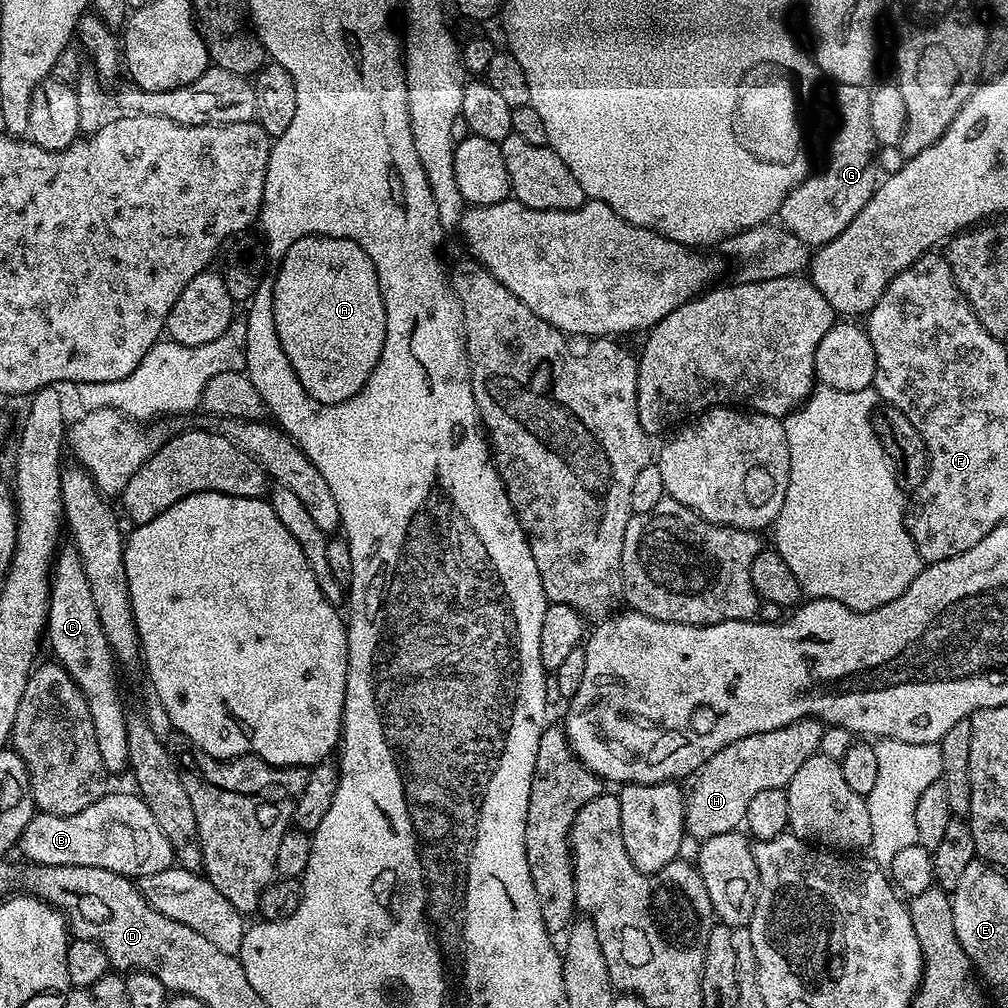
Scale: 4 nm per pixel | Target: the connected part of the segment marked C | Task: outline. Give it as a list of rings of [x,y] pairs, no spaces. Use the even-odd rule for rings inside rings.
[[[65,543],[57,551],[51,578],[47,647],[48,644],[52,647],[52,652],[56,655],[53,656],[55,663],[61,664],[70,678],[74,678],[78,690],[82,690],[82,698],[86,698],[86,706],[90,706],[90,722],[94,722],[94,738],[98,742],[98,751],[102,754],[102,766],[106,766],[109,774],[127,773],[130,758],[130,746],[126,743],[128,712],[120,697],[120,684],[116,681],[118,665],[110,650],[110,642],[106,642],[106,634],[102,634],[102,622],[98,622],[94,593],[90,590],[86,569],[82,566],[82,558],[74,543]]]

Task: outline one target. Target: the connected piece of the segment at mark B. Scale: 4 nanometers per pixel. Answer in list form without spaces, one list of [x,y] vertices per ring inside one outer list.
[[[109,791],[107,796],[98,798],[94,806],[86,806],[86,810],[78,810],[78,814],[59,816],[49,812],[37,811],[26,830],[20,836],[19,851],[24,851],[25,861],[46,866],[98,866],[102,870],[117,872],[129,878],[139,878],[158,874],[158,870],[173,867],[174,853],[170,842],[166,842],[166,834],[158,830],[158,822],[154,822],[154,814],[150,814],[150,806],[135,791]]]

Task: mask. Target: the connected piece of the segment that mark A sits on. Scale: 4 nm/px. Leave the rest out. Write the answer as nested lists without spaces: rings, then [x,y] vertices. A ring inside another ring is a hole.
[[[308,235],[303,236],[290,246],[286,255],[281,257],[278,264],[279,270],[276,280],[272,282],[275,290],[274,294],[274,318],[275,328],[278,330],[279,341],[282,342],[282,348],[286,351],[286,356],[294,368],[298,380],[302,382],[303,388],[315,401],[322,402],[324,405],[341,404],[354,397],[364,388],[364,384],[369,380],[374,366],[381,356],[382,346],[385,344],[385,304],[381,296],[381,286],[378,282],[377,268],[371,261],[369,254],[362,246],[358,246],[352,239],[334,238],[333,236]]]

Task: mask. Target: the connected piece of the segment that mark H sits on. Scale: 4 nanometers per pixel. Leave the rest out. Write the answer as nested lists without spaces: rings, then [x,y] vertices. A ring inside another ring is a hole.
[[[809,718],[794,722],[790,726],[782,726],[778,730],[750,734],[746,738],[738,738],[738,742],[730,742],[730,746],[722,746],[722,750],[711,756],[691,781],[692,793],[690,791],[687,793],[684,806],[684,826],[687,835],[697,836],[697,841],[703,842],[714,838],[714,834],[737,831],[747,821],[748,807],[755,796],[762,794],[762,790],[787,789],[790,778],[798,774],[802,762],[820,752],[820,743],[825,731],[825,725],[821,721]]]

